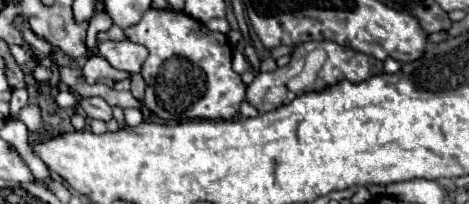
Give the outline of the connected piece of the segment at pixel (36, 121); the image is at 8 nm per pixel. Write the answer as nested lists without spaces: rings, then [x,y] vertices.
[[[25,106],[25,108],[19,112],[19,116],[17,116],[17,118],[21,118],[21,120],[27,124],[27,128],[29,128],[31,132],[37,132],[37,130],[41,130],[41,128],[43,128],[41,112],[39,112],[39,108],[37,108],[37,106]]]

